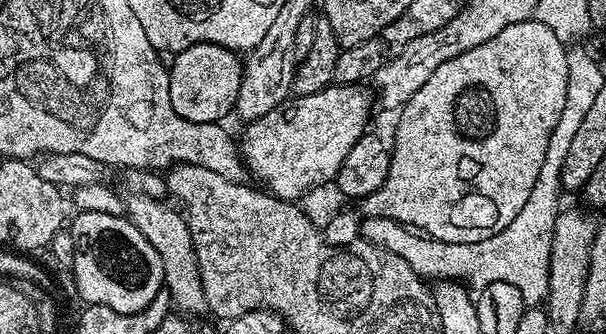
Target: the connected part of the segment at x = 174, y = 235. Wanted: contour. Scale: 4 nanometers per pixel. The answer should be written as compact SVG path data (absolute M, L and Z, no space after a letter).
M132 193L126 199L126 215L142 233L142 237L146 237L146 241L150 245L154 245L154 249L162 261L166 295L168 291L173 305L180 310L177 312L188 317L205 314L208 311L208 302L206 293L202 289L202 277L198 269L187 218L184 218L178 211L177 213L171 211L165 205L166 203L159 199Z

